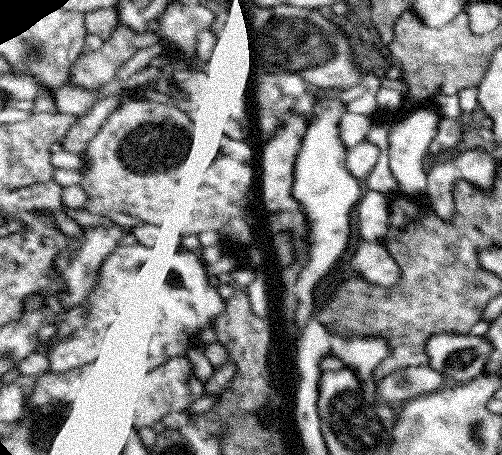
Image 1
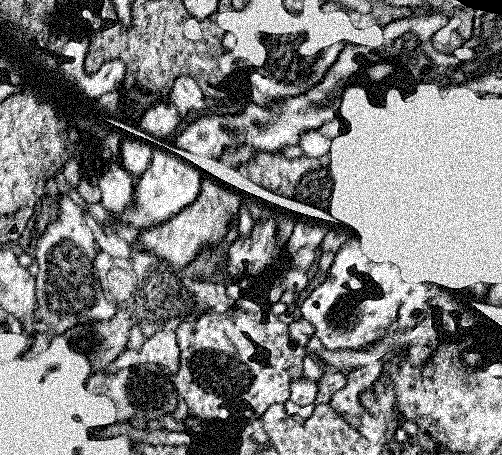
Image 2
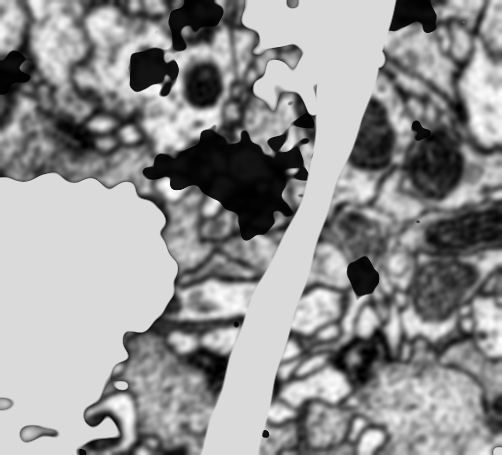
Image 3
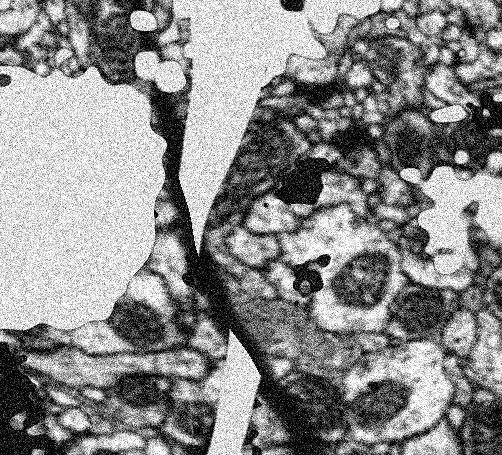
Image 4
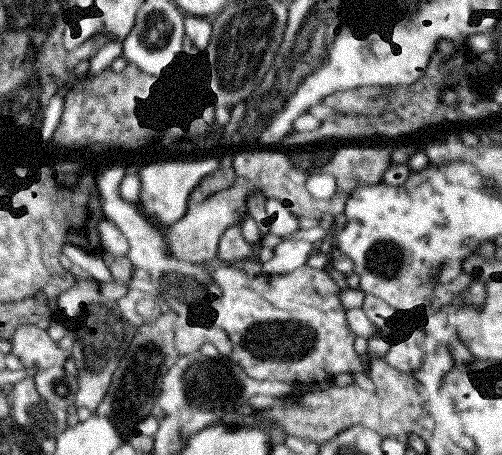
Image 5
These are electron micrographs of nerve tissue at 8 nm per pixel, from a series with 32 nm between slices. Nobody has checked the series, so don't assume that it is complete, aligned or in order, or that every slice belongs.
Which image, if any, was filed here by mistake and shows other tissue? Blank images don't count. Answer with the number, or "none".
4

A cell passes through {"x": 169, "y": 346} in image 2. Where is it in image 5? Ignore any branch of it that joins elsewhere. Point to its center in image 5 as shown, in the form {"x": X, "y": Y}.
{"x": 190, "y": 337}

